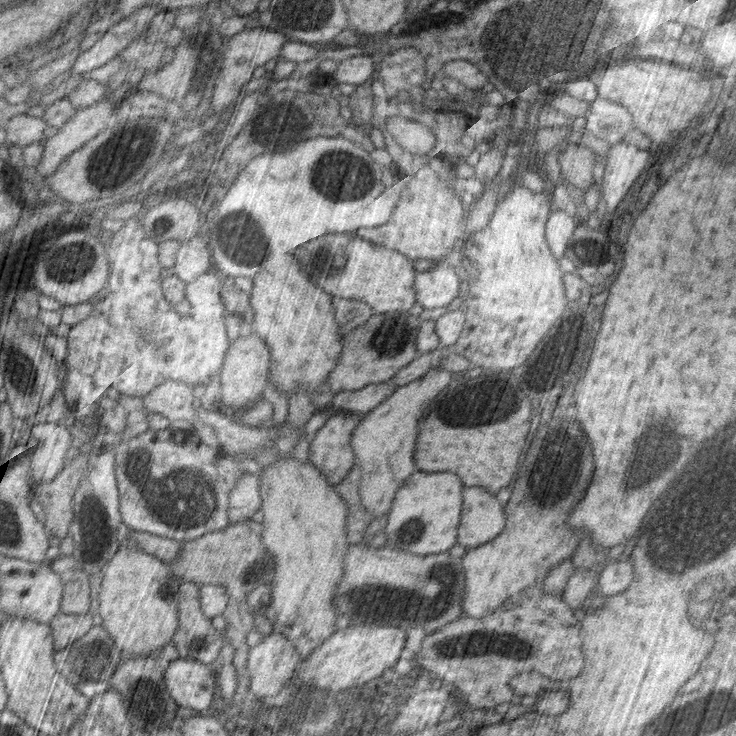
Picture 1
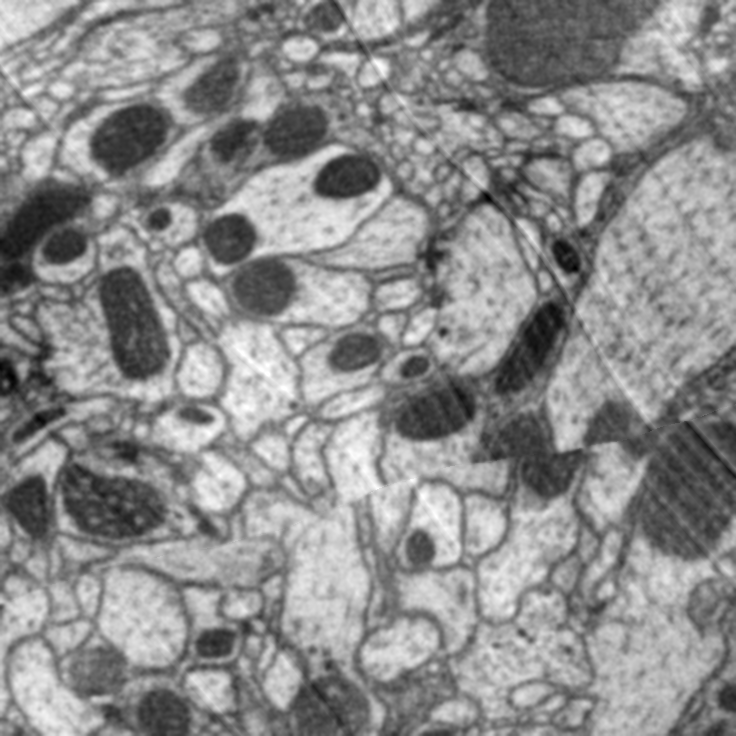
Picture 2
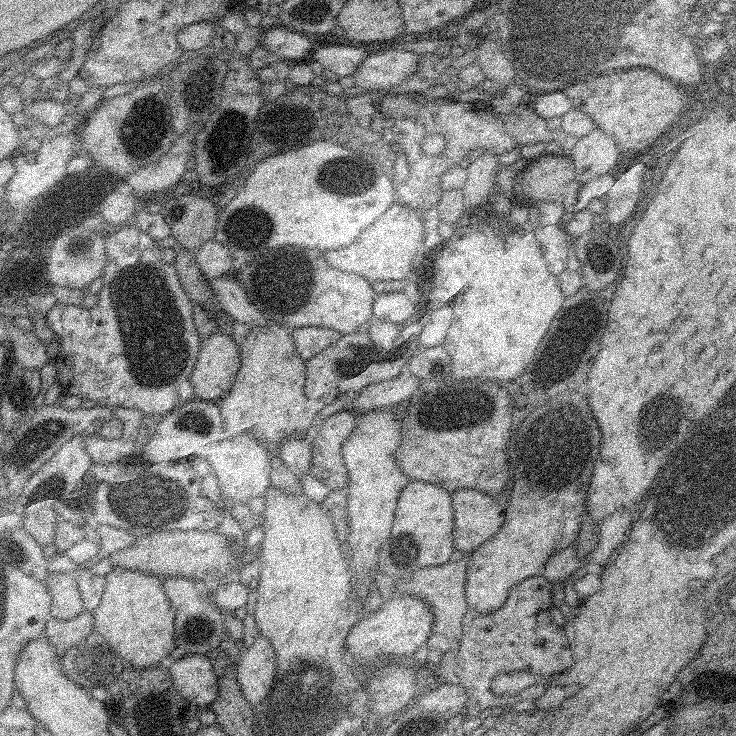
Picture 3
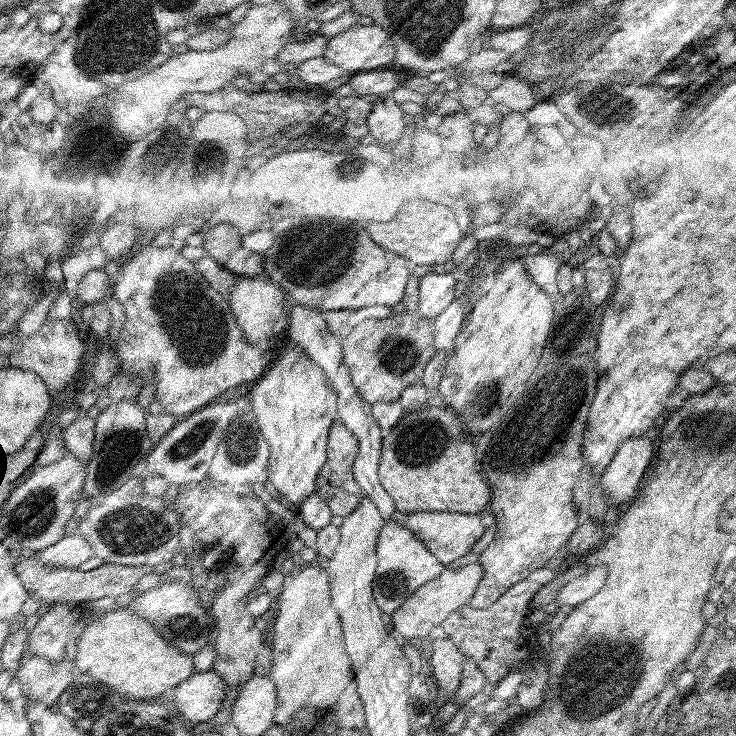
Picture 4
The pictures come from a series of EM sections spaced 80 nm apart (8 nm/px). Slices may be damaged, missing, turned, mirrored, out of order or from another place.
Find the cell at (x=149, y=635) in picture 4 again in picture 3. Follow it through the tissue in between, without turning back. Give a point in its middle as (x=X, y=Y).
(x=134, y=617)

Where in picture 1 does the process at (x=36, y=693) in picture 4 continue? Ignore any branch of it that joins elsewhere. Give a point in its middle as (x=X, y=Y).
(x=67, y=630)

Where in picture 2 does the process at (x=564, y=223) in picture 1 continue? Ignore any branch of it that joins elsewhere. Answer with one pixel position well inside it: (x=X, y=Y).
(x=529, y=234)

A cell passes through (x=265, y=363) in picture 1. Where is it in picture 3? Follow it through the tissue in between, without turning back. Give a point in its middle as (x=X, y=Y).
(x=219, y=360)

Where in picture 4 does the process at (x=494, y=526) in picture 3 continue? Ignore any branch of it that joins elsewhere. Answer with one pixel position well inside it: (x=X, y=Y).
(x=447, y=536)

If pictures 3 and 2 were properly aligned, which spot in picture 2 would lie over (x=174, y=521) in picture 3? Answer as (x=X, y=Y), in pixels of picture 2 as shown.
(x=139, y=531)

